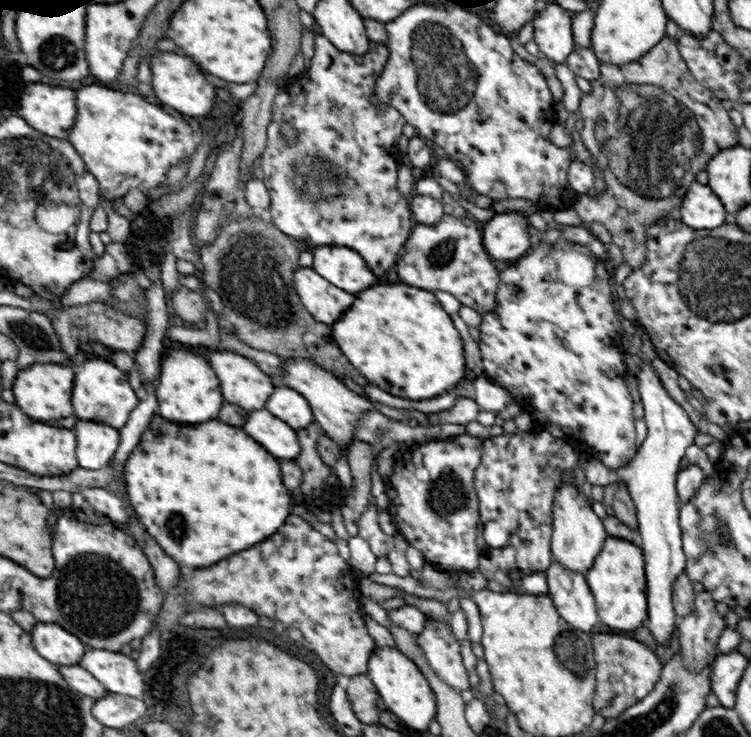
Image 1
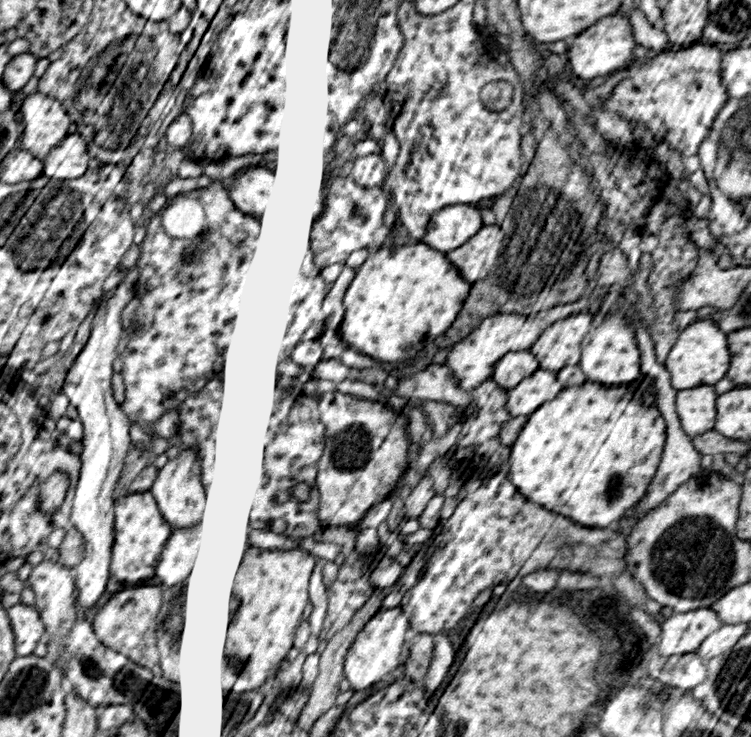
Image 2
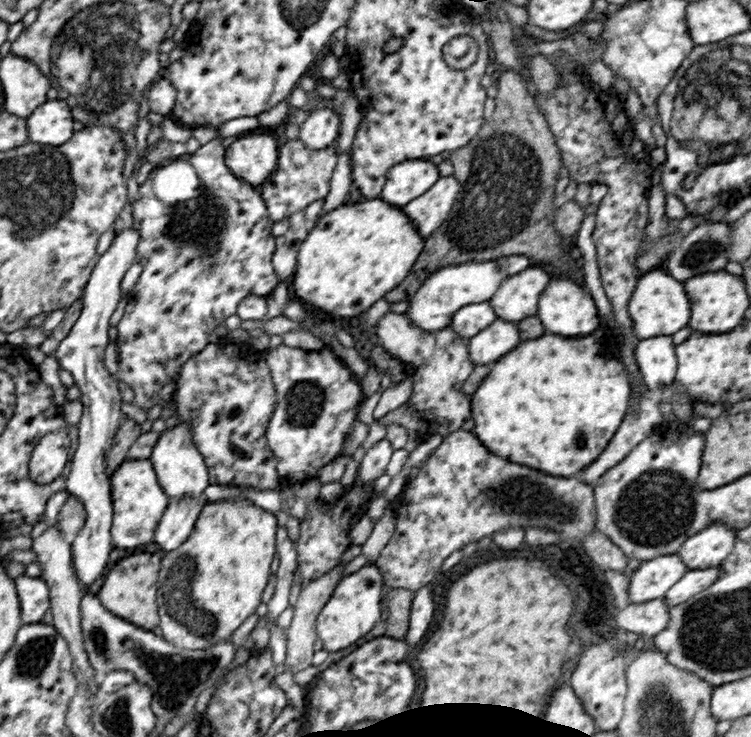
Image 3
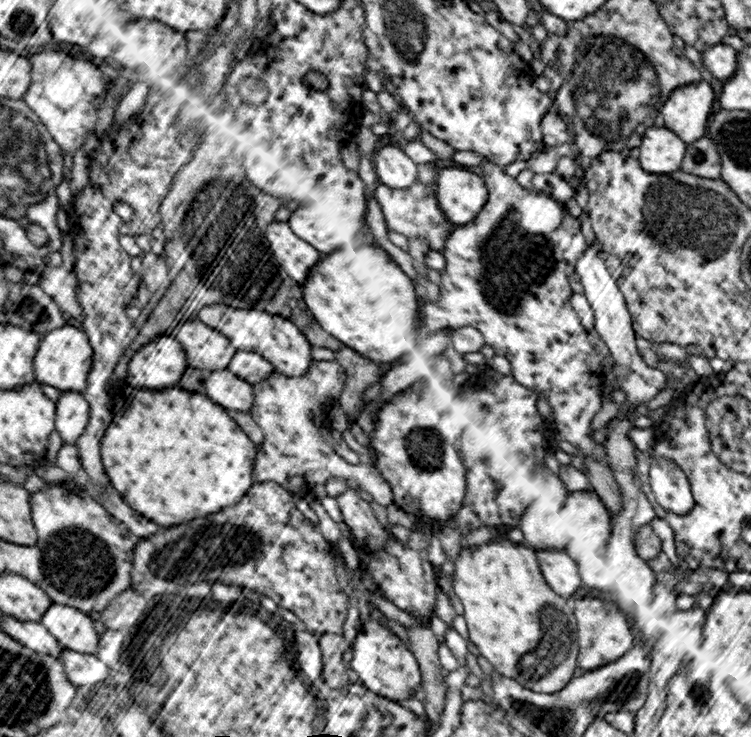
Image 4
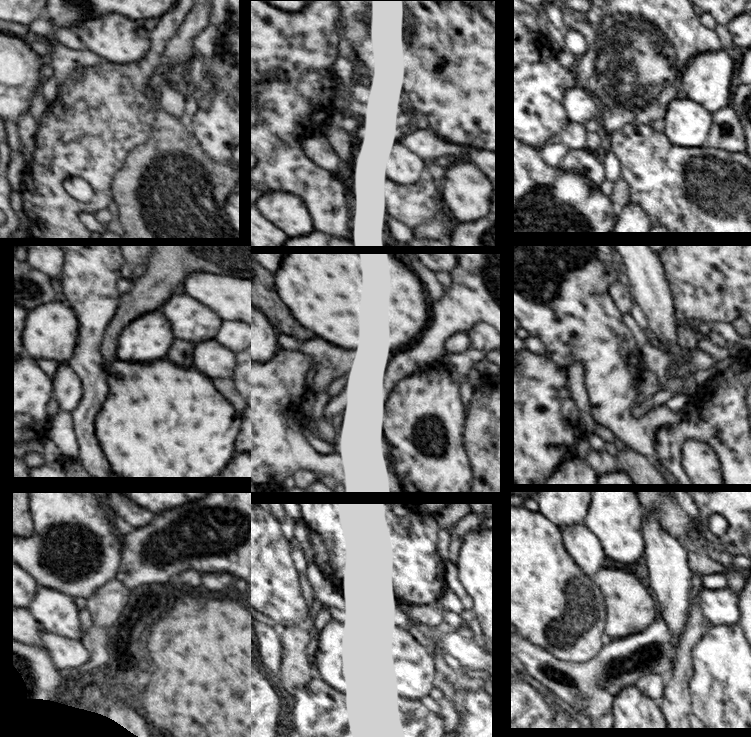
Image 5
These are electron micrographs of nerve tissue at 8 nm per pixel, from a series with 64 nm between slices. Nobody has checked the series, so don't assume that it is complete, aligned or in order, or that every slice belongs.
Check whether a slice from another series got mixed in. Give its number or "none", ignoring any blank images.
none

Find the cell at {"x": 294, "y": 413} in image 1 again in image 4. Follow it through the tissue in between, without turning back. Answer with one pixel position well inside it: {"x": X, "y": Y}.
{"x": 252, "y": 369}

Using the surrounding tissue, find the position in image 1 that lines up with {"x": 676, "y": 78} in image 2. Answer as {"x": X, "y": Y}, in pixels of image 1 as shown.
{"x": 113, "y": 117}

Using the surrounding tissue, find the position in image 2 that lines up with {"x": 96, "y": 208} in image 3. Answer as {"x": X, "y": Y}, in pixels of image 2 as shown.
{"x": 103, "y": 241}

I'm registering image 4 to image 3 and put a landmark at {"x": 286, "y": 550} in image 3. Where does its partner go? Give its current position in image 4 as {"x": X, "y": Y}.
{"x": 447, "y": 596}

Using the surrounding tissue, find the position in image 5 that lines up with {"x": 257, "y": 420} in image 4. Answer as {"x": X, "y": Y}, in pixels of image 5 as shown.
{"x": 245, "y": 390}

